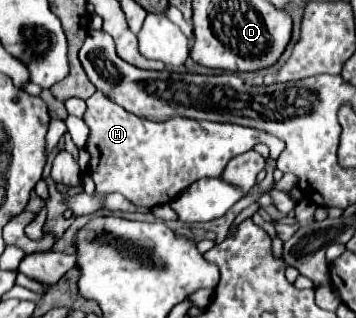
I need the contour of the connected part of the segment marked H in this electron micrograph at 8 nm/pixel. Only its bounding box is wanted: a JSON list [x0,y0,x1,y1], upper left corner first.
[84,91,284,211]

